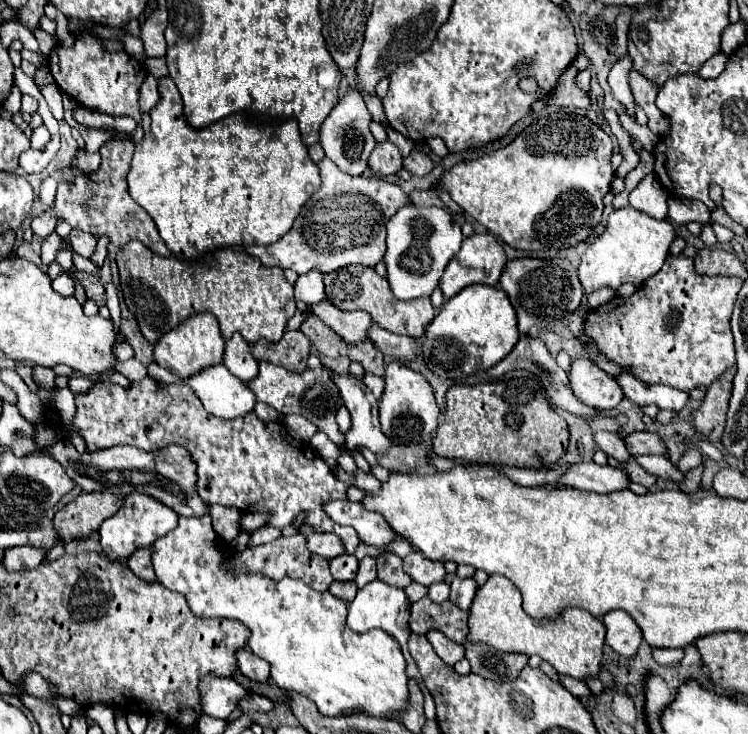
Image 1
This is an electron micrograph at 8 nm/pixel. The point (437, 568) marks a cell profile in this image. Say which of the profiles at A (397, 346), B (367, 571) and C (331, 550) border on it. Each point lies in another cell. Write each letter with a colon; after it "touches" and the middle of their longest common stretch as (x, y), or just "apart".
A: apart
B: apart
C: apart

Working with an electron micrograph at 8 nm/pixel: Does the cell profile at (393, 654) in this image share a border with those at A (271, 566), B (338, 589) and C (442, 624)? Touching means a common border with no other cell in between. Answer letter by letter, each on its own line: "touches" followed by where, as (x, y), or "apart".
A: touches (273, 578)
B: touches (337, 596)
C: apart

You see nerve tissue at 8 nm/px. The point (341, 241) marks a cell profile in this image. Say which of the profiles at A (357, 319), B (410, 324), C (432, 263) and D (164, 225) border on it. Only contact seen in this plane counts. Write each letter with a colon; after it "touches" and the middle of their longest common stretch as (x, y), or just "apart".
A: apart
B: touches (349, 265)
C: touches (385, 227)
D: touches (294, 218)

